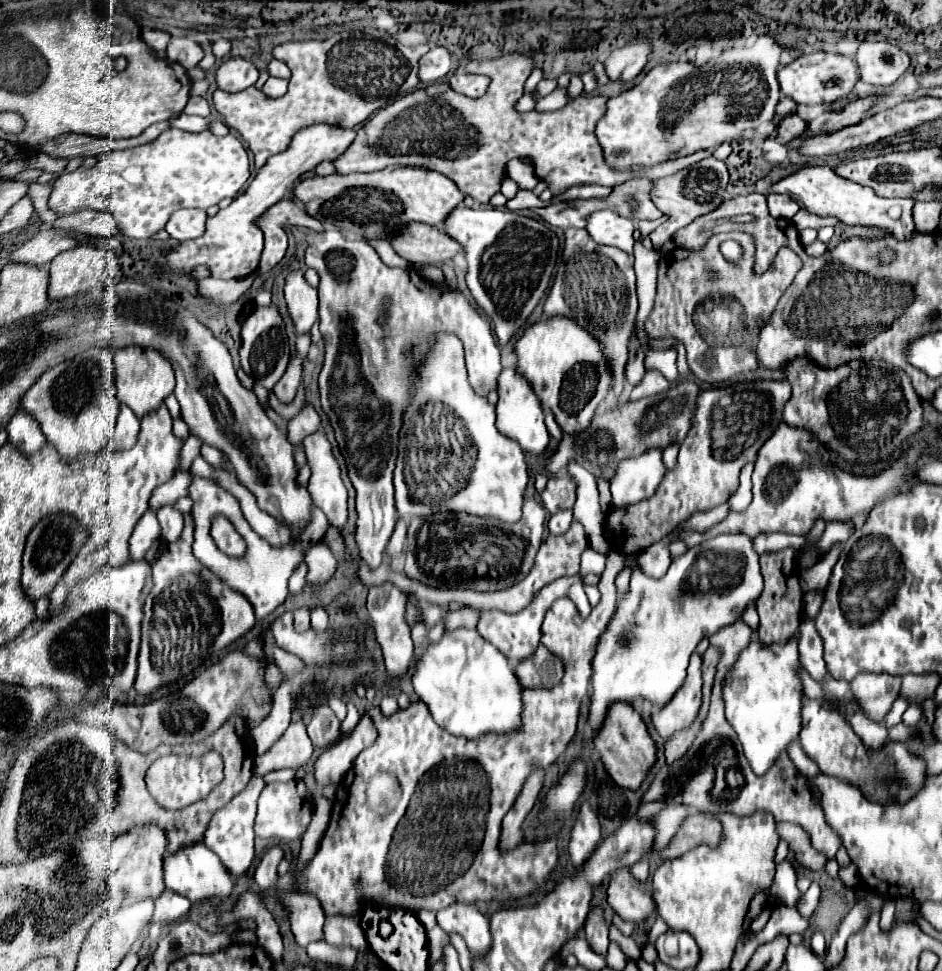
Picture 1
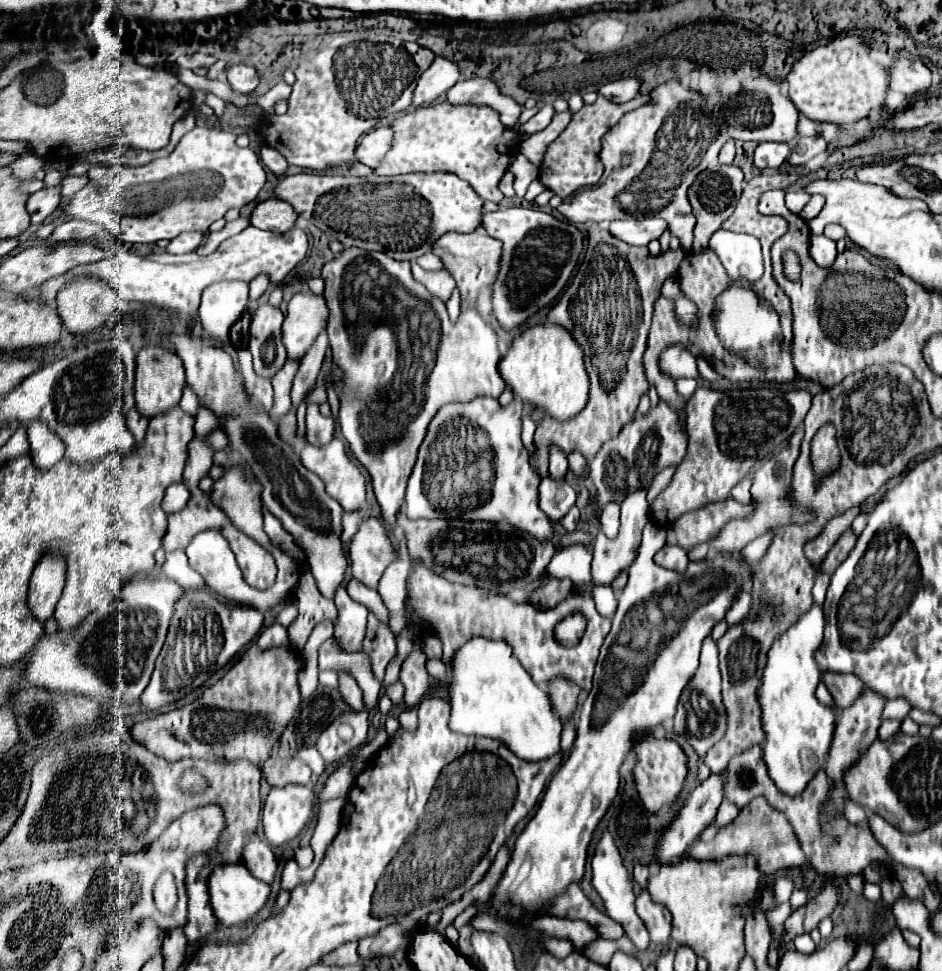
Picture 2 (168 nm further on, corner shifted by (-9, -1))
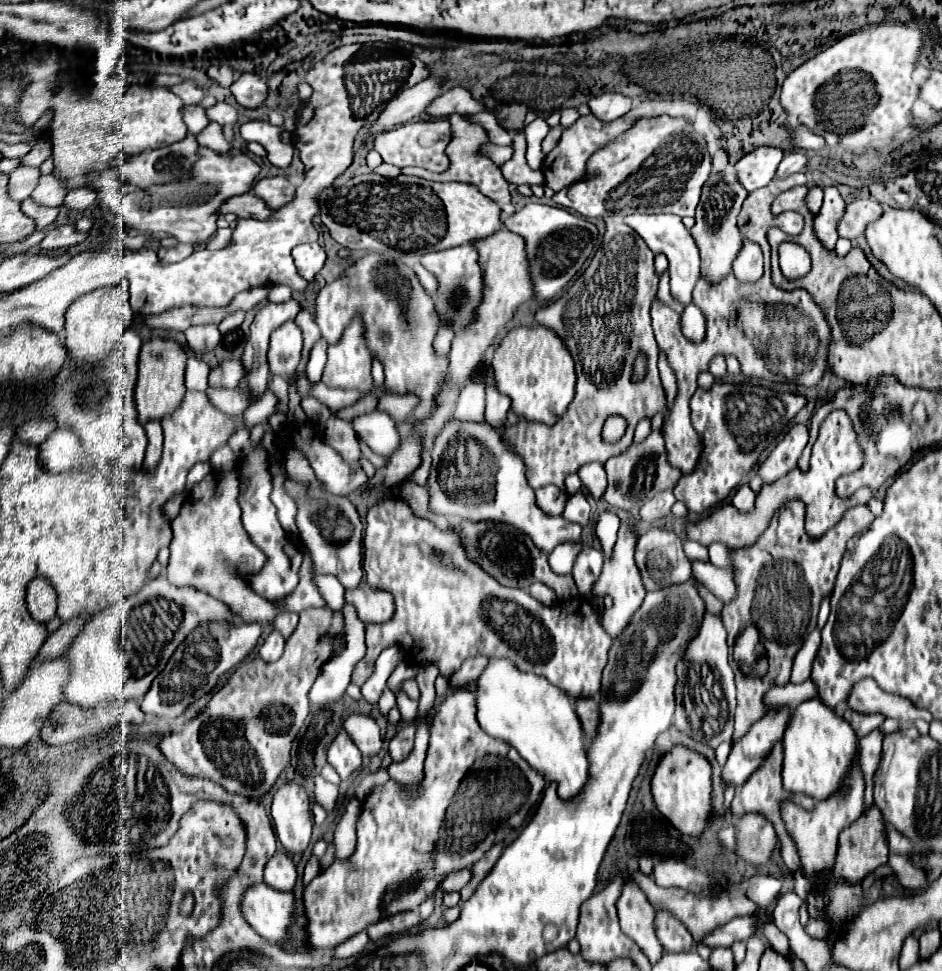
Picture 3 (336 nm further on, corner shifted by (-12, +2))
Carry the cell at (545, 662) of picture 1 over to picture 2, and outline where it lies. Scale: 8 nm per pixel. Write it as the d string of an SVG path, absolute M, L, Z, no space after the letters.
M553 678L549 682L549 696L551 696L553 708L563 722L575 714L579 704L579 694L581 694L581 688L577 688L577 684L565 678Z

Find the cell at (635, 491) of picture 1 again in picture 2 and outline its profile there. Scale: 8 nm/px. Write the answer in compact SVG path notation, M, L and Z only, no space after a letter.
M641 488L623 500L623 504L621 504L621 528L619 528L617 538L609 540L609 538L597 536L597 542L593 548L593 562L591 562L595 586L611 586L615 582L615 578L621 572L629 570L629 564L633 564L633 556L637 556L637 548L641 544L641 532L643 532L645 524L649 522L649 504L647 504L645 496L647 496L647 492Z

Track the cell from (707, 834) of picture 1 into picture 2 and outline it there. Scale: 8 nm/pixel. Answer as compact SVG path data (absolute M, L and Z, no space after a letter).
M761 796L753 798L745 808L741 808L737 818L729 826L719 828L713 842L697 840L689 848L689 854L691 854L691 858L697 858L697 860L715 860L715 858L731 856L731 854L753 854L753 856L757 856L757 868L761 866L763 874L773 874L781 868L805 864L805 856L799 848L797 838L793 836L791 824L787 822L787 818L781 812L771 808L767 804L767 800Z

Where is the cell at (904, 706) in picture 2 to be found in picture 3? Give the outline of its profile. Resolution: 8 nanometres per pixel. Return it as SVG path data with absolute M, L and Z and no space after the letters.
M844 711L844 715L842 715L850 725L852 725L852 729L856 731L856 735L858 737L864 737L864 735L868 735L872 729L878 729L882 723L884 723L884 715L880 715L880 713L874 713L874 715L862 715L862 713L852 713L852 711Z

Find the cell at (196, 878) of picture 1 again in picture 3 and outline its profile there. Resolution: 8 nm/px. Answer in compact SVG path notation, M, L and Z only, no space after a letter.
M252 883L242 893L240 911L244 921L264 939L282 941L294 925L294 895L276 891L266 883Z

